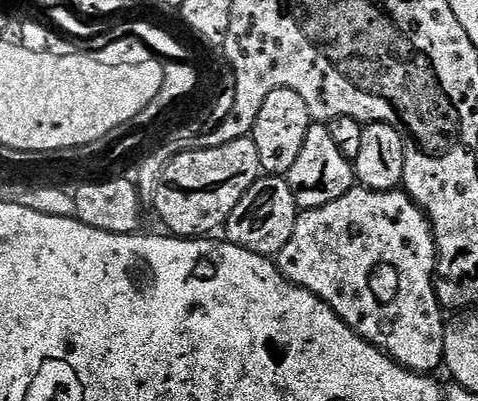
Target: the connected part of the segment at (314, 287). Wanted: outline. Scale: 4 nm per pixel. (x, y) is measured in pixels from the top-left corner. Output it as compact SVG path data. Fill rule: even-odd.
M356 185L344 197L332 201L323 207L311 211L302 211L296 221L296 229L292 229L292 237L288 237L288 245L276 257L278 268L286 279L291 279L296 285L308 289L316 297L323 299L340 318L346 322L360 337L364 337L375 347L385 351L391 359L395 359L401 367L419 373L434 373L434 370L443 366L445 357L445 329L447 320L442 319L444 308L438 303L434 292L434 277L436 274L436 248L434 245L434 230L430 227L430 220L422 212L422 208L406 194L405 190L397 191L369 191L367 187Z

